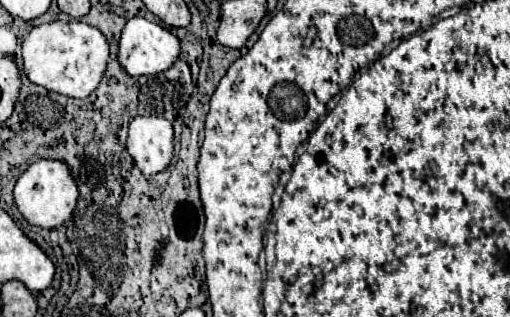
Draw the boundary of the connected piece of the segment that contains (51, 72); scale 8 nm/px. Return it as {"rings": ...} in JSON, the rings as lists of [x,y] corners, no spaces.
{"rings":[[[52,21],[34,27],[22,41],[22,61],[26,77],[46,87],[48,91],[62,93],[74,99],[86,99],[98,85],[108,63],[106,37],[92,25],[70,21]]]}

